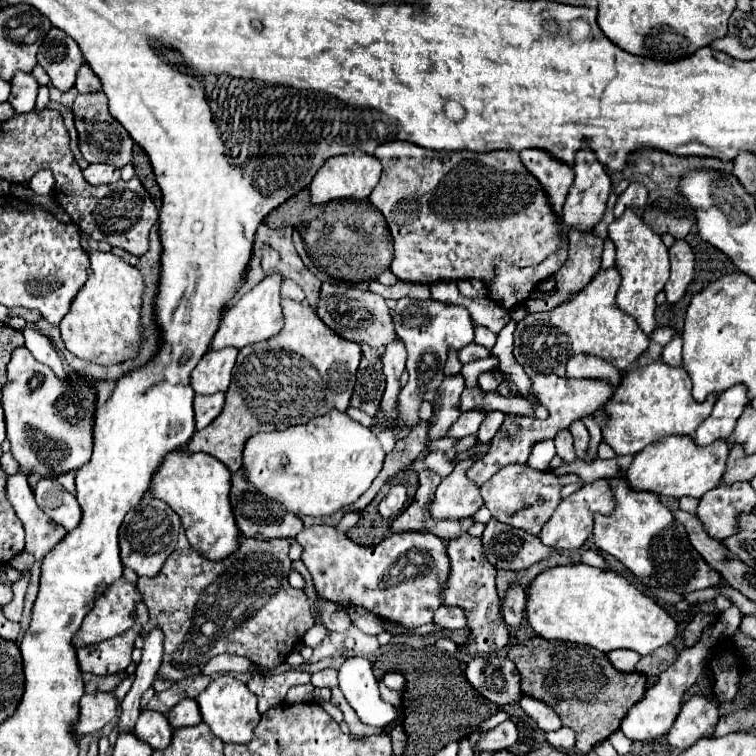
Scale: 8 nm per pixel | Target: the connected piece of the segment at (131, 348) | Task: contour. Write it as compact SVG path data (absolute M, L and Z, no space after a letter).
M89 252L91 274L73 298L69 314L59 324L65 348L87 362L111 366L131 360L139 350L139 312L143 294L141 272L111 252Z

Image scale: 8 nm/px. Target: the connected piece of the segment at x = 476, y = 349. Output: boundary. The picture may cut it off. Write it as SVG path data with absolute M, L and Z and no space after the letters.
M469 344L469 346L465 346L463 350L457 352L461 364L467 364L467 362L473 362L473 360L479 360L479 358L485 358L489 354L491 352L487 348L483 348L483 346L479 346L479 344Z

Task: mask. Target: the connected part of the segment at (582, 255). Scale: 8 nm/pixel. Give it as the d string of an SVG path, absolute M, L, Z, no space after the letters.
M575 228L569 230L569 258L565 266L555 274L557 280L557 294L541 294L539 302L527 300L527 308L531 312L547 312L559 306L561 302L567 302L575 292L581 292L587 282L593 280L593 276L599 272L601 264L601 252L603 252L603 240L595 236L593 232L577 232Z

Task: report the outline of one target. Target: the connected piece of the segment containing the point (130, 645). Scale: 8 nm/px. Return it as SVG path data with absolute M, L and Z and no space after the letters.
M141 602L137 606L137 620L135 626L111 640L105 640L95 646L83 646L77 650L77 662L83 672L107 676L125 670L131 664L131 652L135 648L135 638L139 636L143 624L147 622L147 606Z

